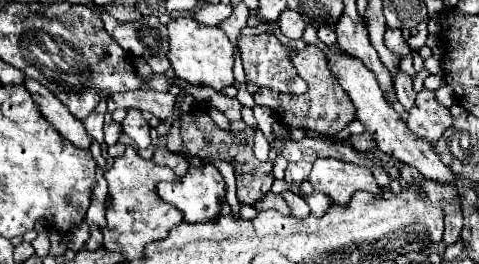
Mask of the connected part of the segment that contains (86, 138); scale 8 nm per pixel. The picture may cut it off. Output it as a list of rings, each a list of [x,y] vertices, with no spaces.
[[[26,78],[26,88],[32,94],[34,102],[40,106],[40,112],[46,116],[46,120],[66,138],[70,140],[74,146],[78,148],[90,148],[92,144],[92,136],[86,132],[84,124],[78,122],[78,118],[74,118],[66,106],[48,90],[44,88],[40,82]]]

